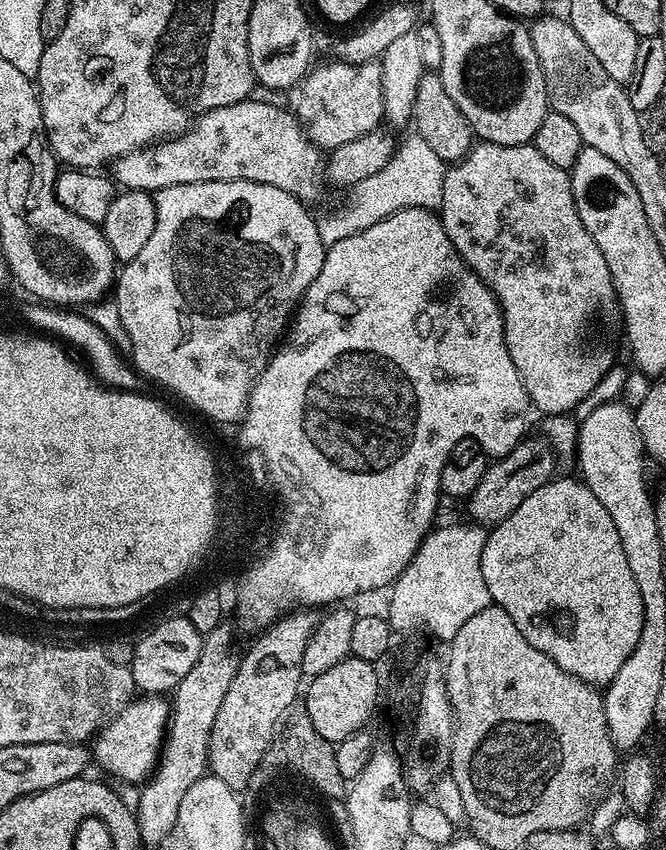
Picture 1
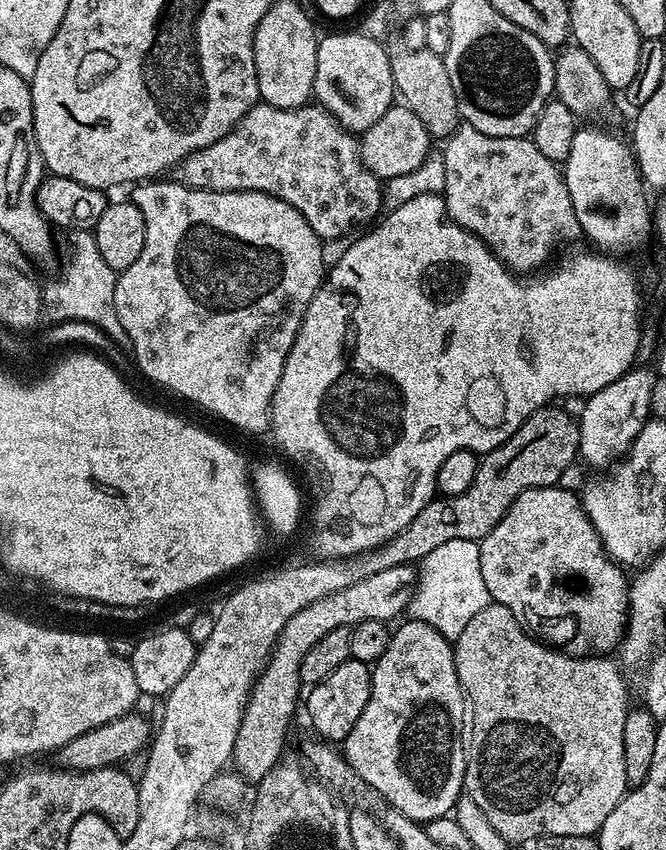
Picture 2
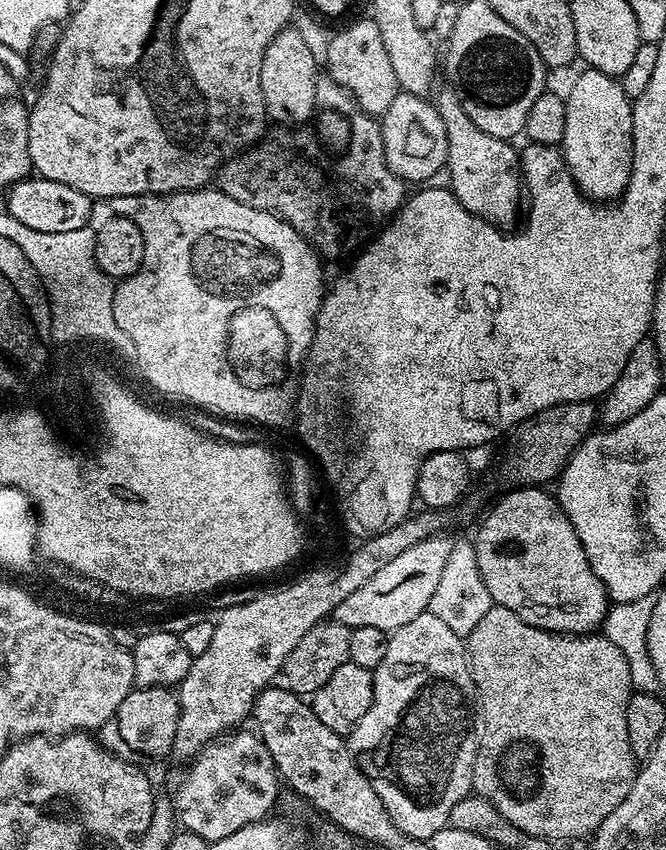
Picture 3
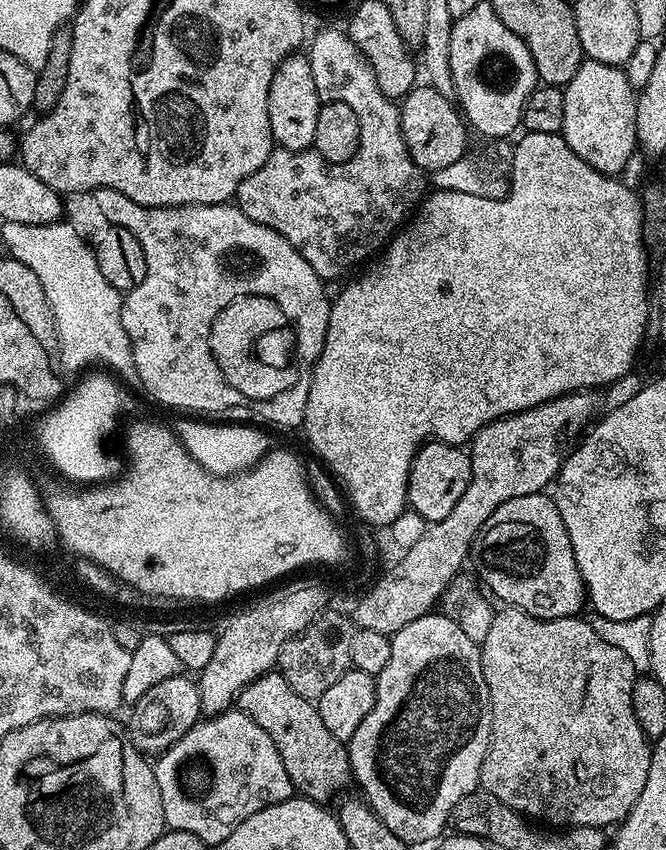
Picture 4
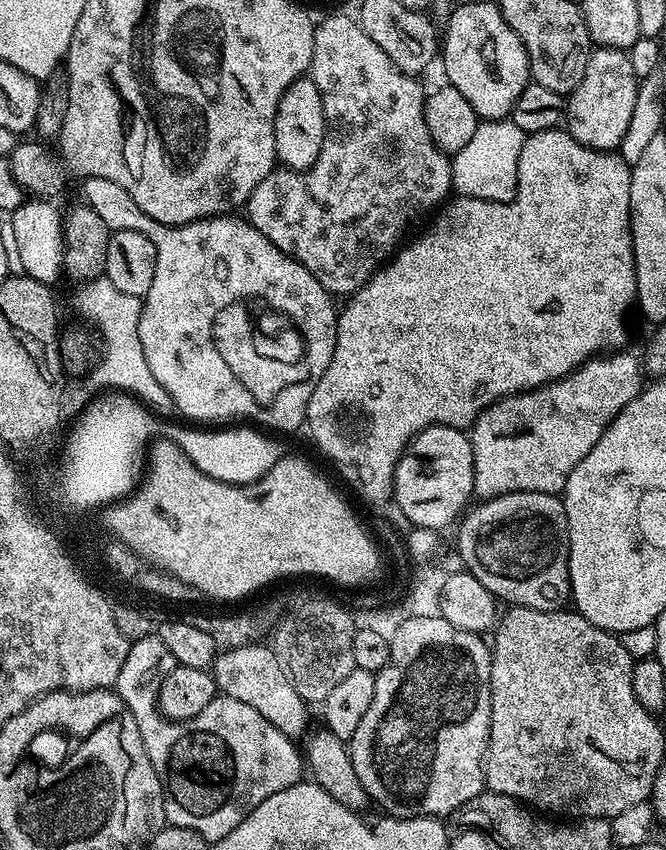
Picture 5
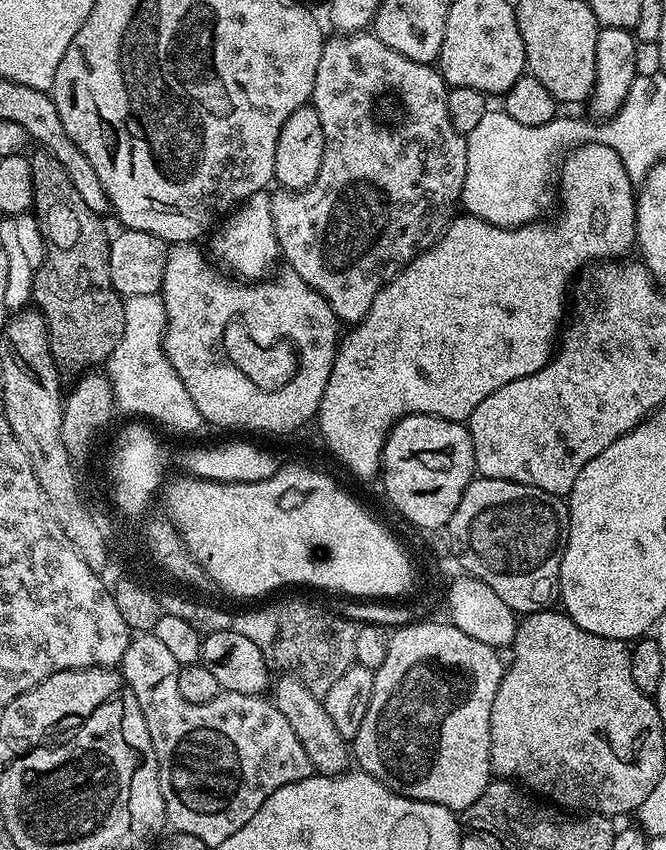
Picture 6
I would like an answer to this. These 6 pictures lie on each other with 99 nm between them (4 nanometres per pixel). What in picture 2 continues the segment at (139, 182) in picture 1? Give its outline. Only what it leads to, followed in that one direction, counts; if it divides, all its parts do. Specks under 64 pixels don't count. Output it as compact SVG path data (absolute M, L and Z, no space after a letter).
M257 102L231 132L177 164L174 179L198 190L265 192L282 198L310 222L321 241L347 237L355 224L375 221L385 199L382 181L360 160L357 137L315 102L290 110Z

